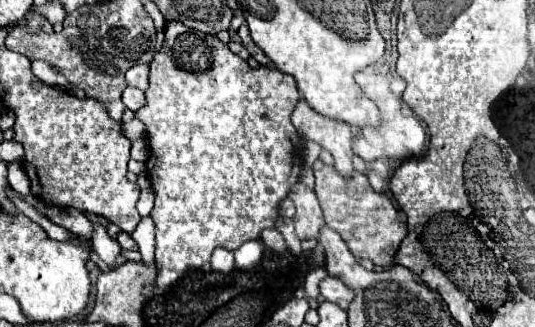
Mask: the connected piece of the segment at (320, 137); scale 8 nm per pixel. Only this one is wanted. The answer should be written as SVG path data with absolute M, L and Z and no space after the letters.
M303 100L297 104L291 120L303 140L315 140L323 150L329 150L333 154L333 166L343 178L351 178L355 174L351 148L353 130L347 124L313 112Z

